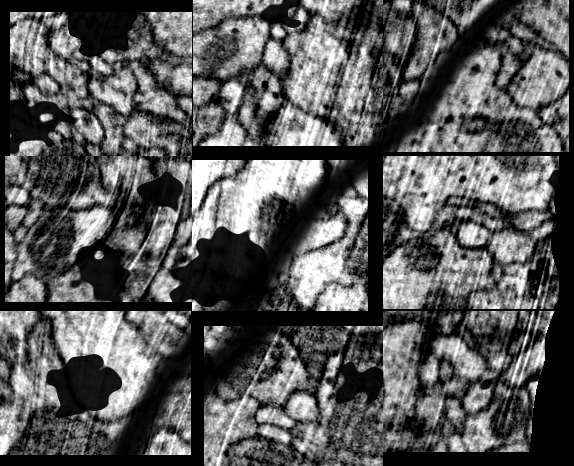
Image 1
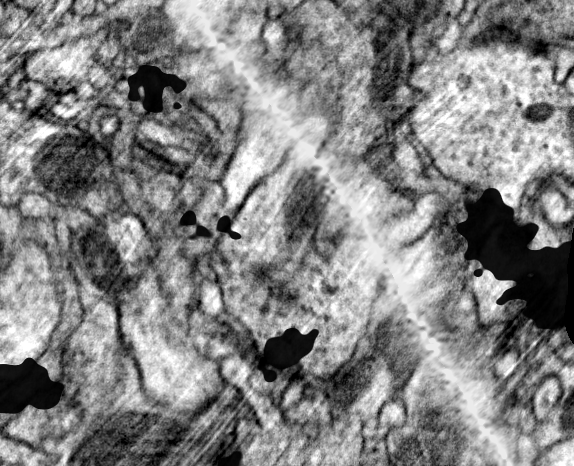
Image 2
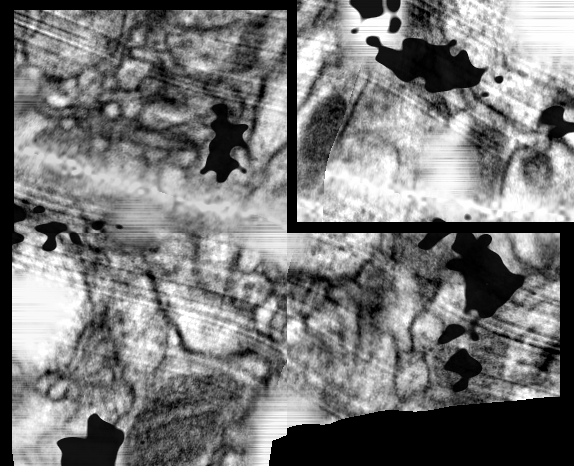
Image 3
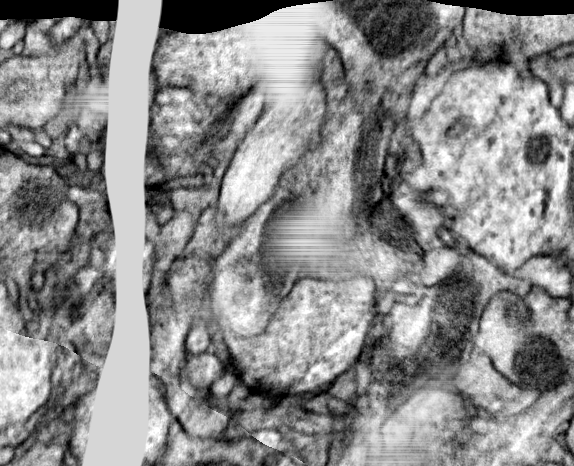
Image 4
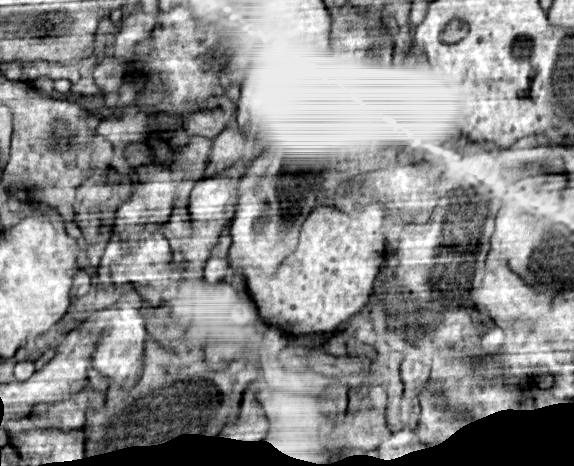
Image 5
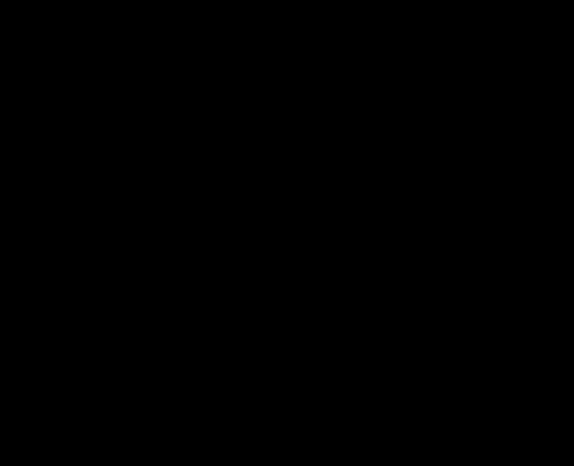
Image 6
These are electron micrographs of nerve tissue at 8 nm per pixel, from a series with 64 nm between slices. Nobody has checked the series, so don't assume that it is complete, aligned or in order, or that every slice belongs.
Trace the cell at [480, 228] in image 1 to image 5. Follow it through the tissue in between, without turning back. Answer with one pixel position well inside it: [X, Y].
[527, 152]

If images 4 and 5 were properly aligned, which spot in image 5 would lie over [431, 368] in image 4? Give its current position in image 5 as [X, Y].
[446, 287]

